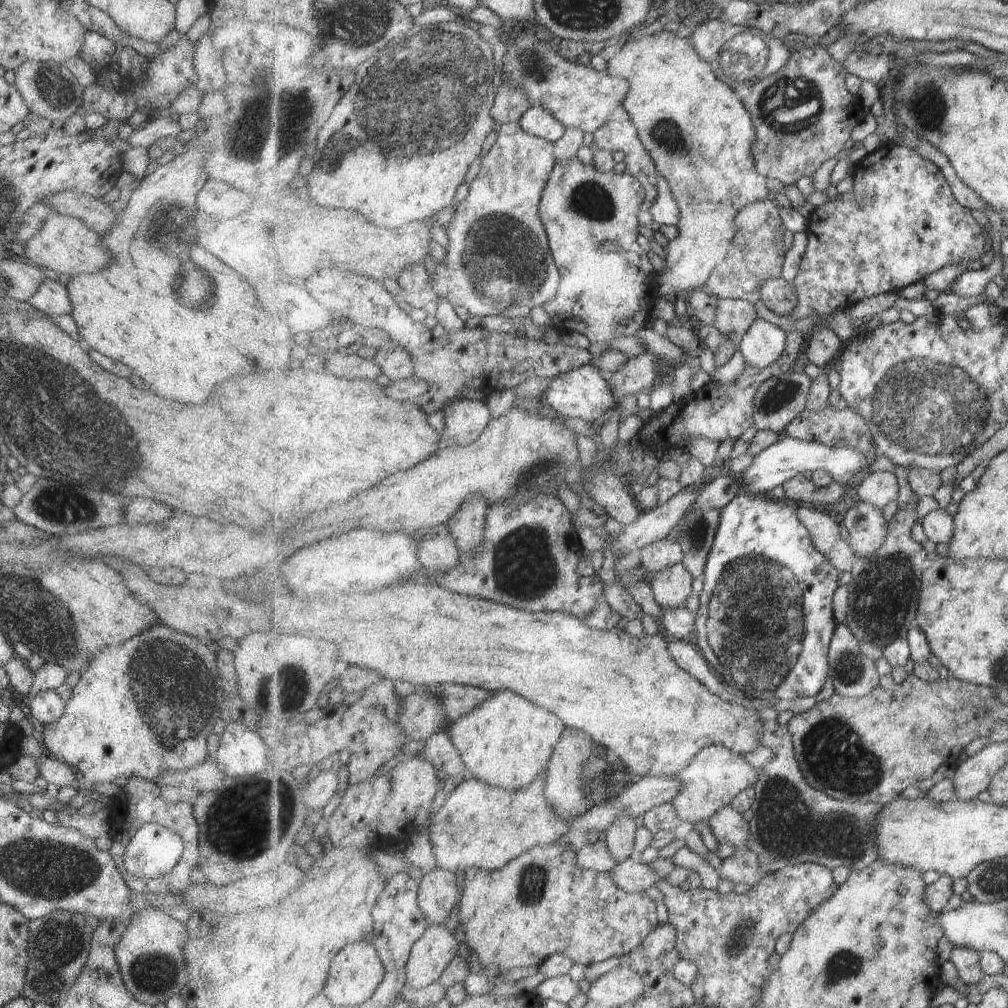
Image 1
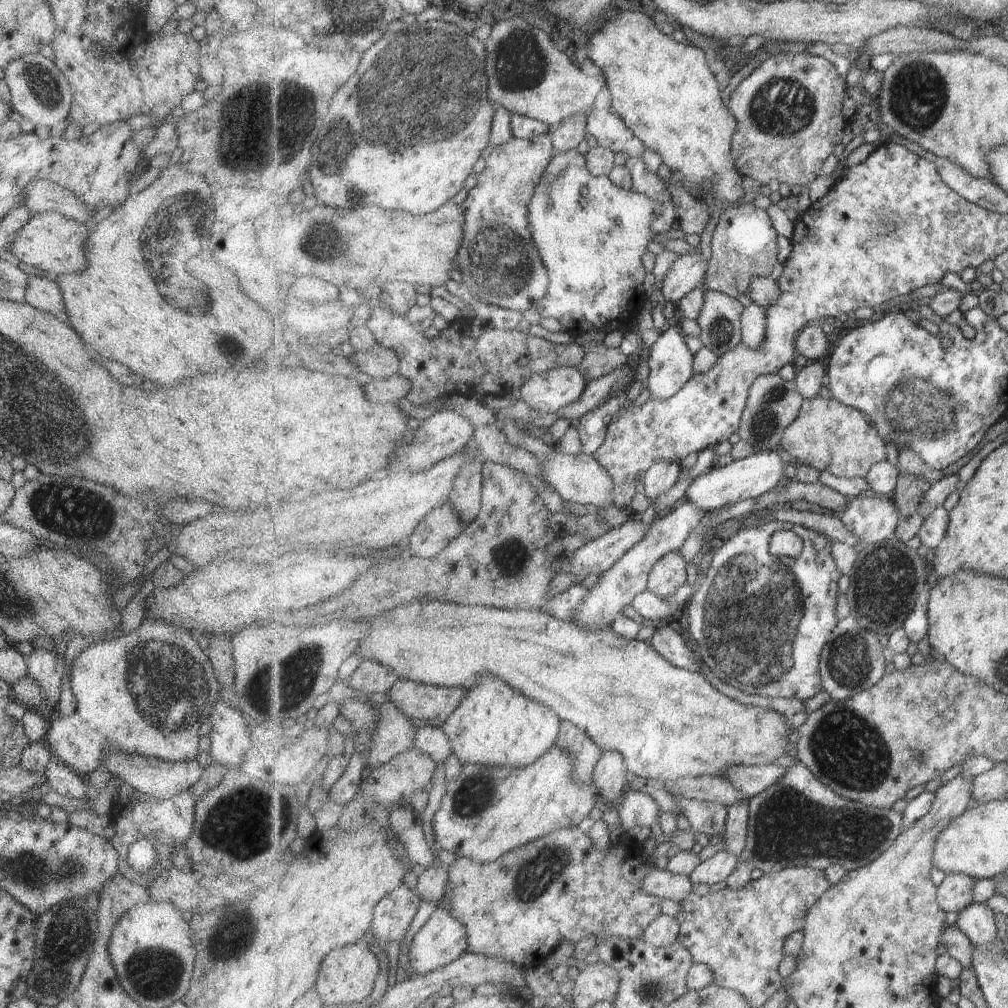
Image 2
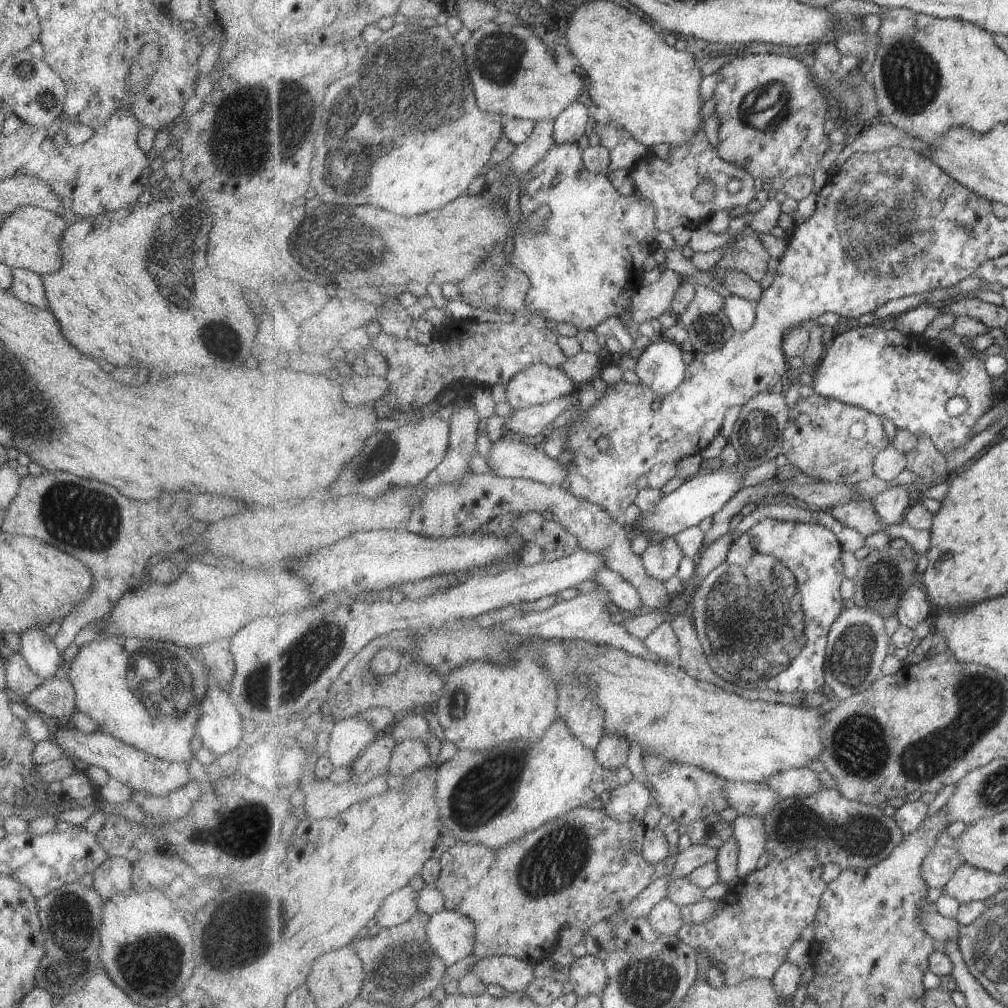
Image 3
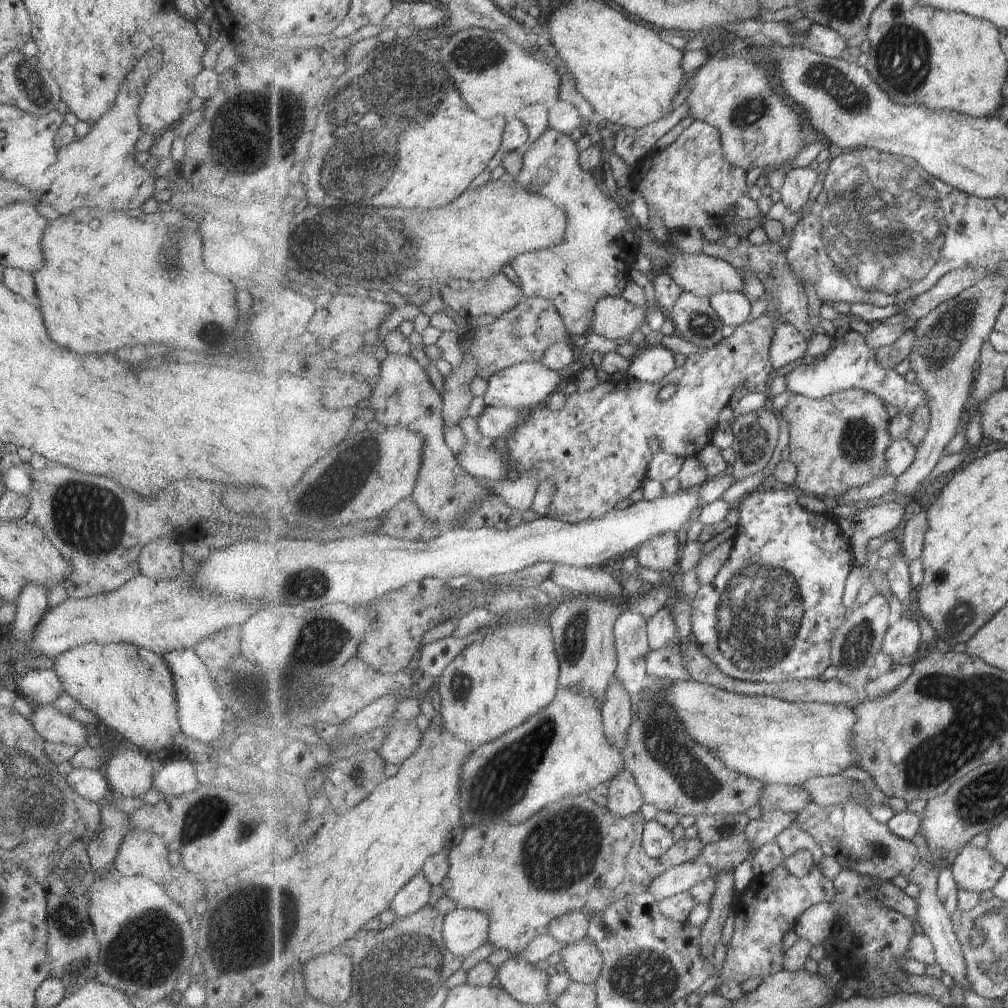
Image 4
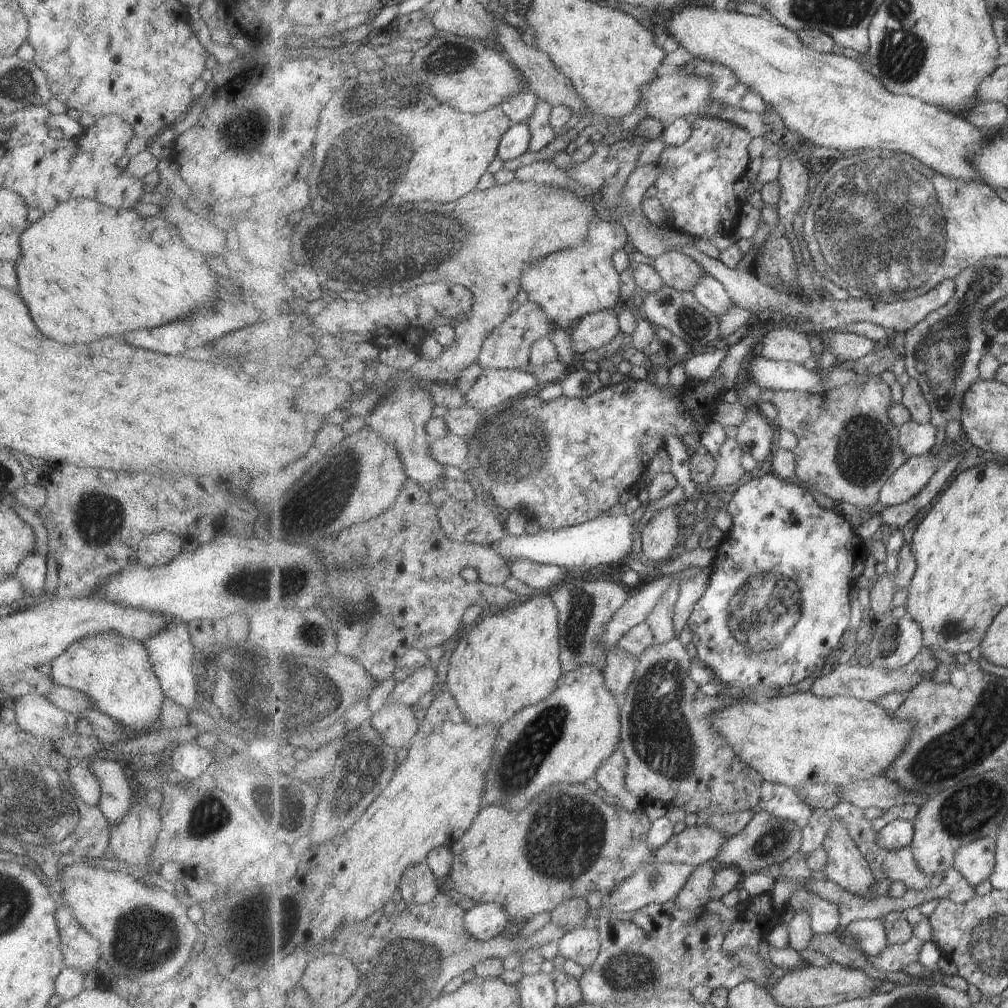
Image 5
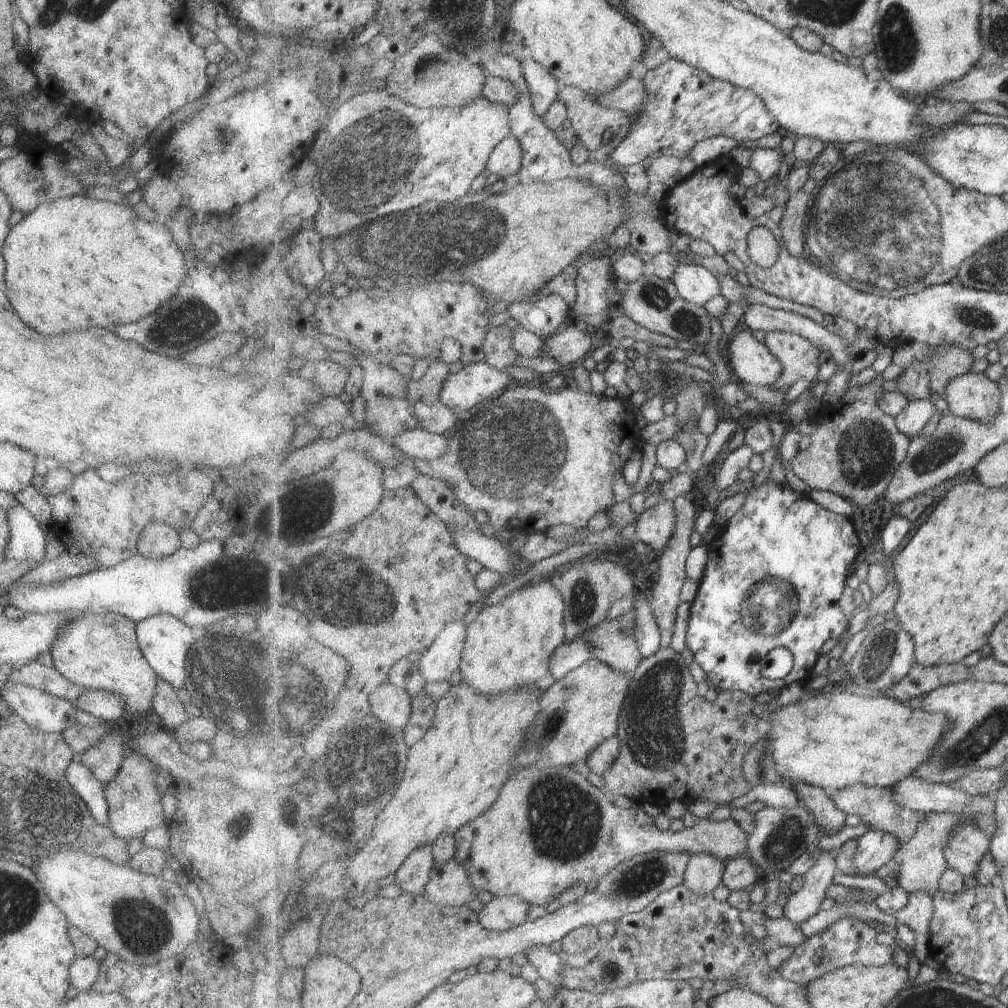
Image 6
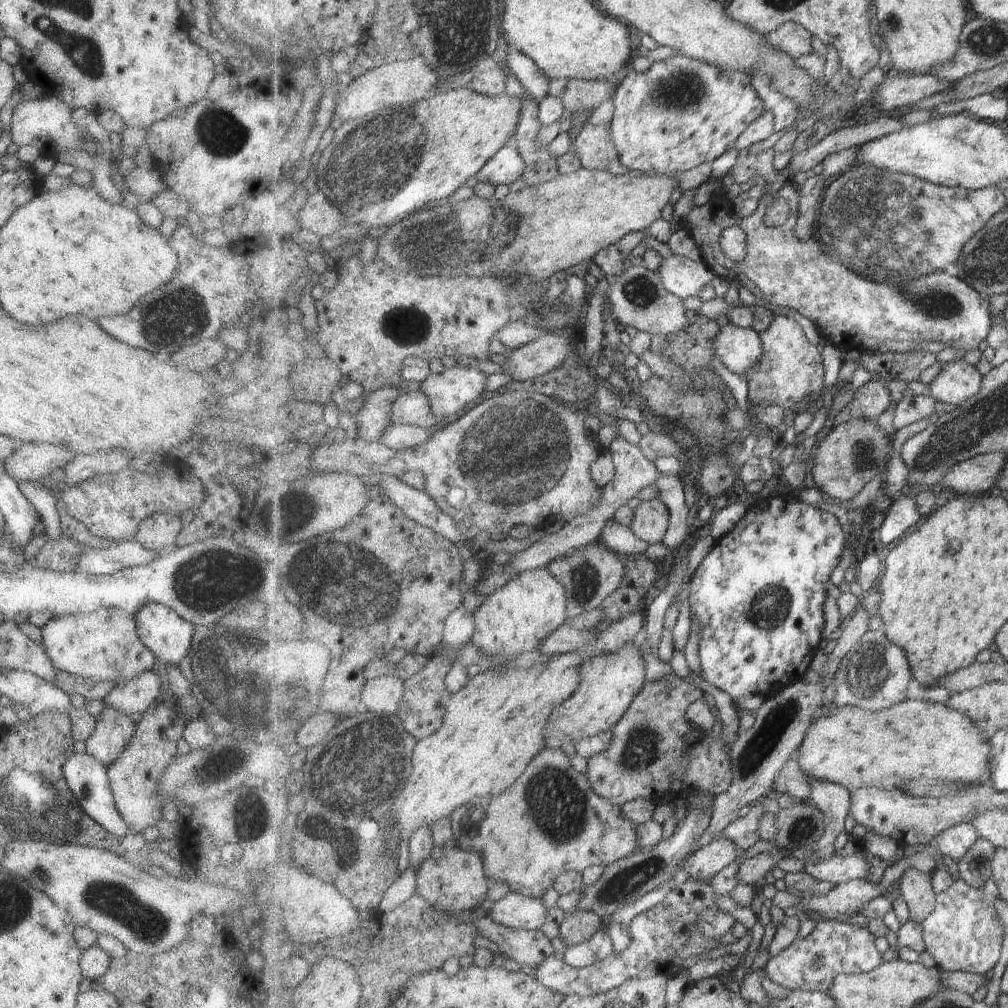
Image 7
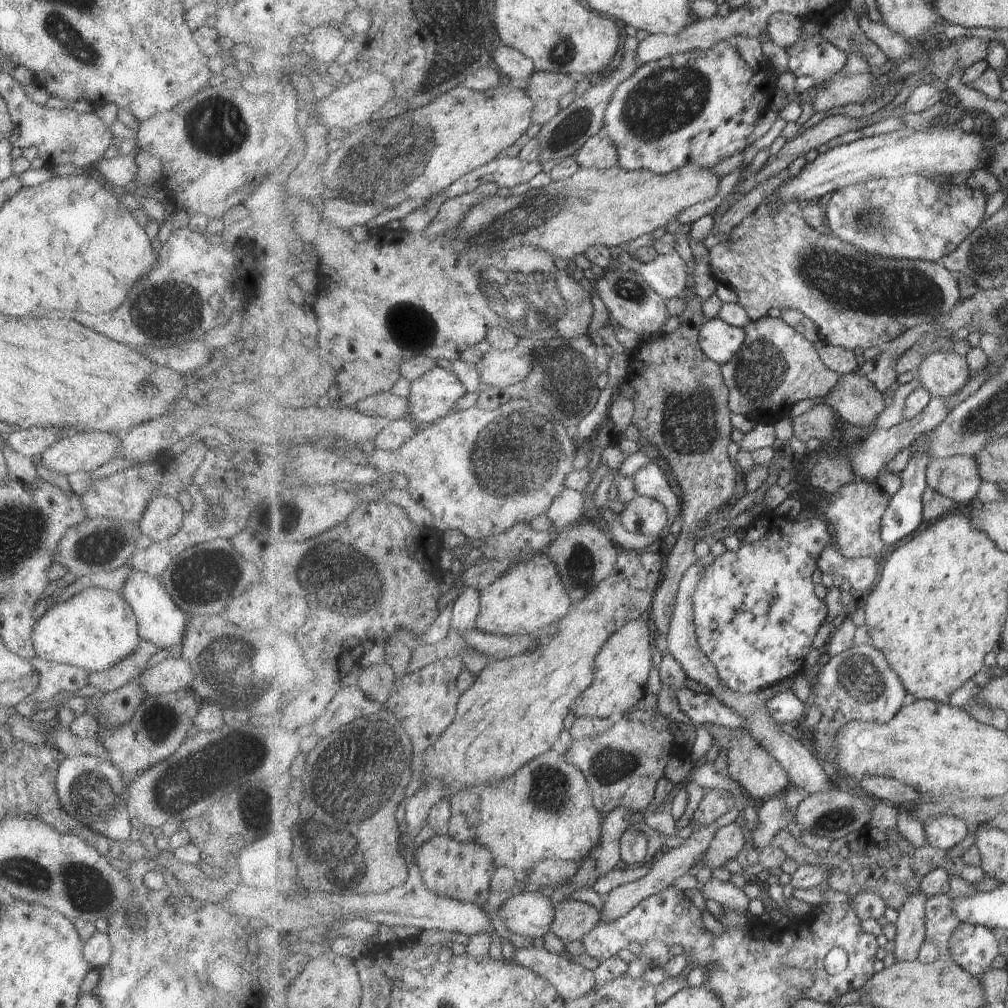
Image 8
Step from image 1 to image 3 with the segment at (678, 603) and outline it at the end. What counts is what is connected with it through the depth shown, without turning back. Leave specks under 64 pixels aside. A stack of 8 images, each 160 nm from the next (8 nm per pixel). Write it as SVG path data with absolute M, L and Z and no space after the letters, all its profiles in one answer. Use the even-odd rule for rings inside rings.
M665 537L658 543L648 545L641 555L644 567L649 576L660 580L662 583L675 578L679 564L683 560L683 550L679 548L674 537Z

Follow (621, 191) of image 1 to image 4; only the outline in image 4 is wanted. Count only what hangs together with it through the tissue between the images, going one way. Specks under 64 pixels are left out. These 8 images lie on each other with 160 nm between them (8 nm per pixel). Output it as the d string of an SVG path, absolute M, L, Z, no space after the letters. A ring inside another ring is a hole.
M549 127L538 141L524 150L524 167L517 180L530 191L550 198L568 214L569 238L563 244L523 253L516 257L511 266L517 274L525 297L541 297L552 300L564 319L569 334L587 335L590 333L597 303L605 297L621 297L631 272L635 254L640 251L635 234L636 224L632 218L625 218L621 206L610 197L611 185L601 172L591 174L580 165L580 151L569 135Z

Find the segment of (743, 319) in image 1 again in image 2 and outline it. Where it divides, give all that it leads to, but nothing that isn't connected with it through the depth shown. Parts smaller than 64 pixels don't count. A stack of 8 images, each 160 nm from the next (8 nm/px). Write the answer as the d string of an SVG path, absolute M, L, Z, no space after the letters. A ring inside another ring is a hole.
M704 288L704 305L699 318L696 320L701 327L699 339L703 346L713 352L716 356L724 355L727 351L732 351L742 343L742 312L744 306L738 299L728 294Z

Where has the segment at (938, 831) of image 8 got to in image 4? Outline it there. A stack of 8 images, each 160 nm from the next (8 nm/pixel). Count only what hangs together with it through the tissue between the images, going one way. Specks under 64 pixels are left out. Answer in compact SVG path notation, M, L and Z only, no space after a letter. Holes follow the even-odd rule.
M961 848L955 864L950 868L958 889L985 892L993 890L1004 873L1004 866L996 862L987 848Z

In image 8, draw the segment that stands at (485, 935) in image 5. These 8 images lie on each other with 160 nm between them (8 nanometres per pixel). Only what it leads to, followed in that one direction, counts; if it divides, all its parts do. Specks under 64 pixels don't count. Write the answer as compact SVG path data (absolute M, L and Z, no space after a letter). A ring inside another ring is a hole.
M527 888L509 898L498 915L511 933L533 939L545 936L552 930L556 907L539 889Z

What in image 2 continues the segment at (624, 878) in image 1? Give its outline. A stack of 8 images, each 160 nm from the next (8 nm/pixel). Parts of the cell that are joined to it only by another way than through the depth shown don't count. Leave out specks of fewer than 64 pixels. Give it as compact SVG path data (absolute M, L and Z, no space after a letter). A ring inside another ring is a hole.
M655 869L644 881L644 891L662 901L682 903L693 893L690 877L672 873L669 869Z

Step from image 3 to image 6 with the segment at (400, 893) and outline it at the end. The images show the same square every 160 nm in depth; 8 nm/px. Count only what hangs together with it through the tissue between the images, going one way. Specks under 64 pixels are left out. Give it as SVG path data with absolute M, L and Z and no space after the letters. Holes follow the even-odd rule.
M433 845L417 847L396 872L396 885L402 892L424 896L435 863Z

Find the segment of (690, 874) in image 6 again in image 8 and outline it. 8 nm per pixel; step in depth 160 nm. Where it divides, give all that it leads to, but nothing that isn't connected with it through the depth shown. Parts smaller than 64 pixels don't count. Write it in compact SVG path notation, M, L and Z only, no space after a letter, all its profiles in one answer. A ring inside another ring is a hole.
M737 823L724 825L717 830L709 850L700 862L711 871L719 868L745 850L745 832Z

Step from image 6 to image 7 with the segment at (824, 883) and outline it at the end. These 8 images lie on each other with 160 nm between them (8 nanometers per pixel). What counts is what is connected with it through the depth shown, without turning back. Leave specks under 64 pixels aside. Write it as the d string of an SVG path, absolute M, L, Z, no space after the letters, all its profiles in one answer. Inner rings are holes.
M811 780L811 802L825 816L825 834L817 844L816 856L825 860L835 856L835 840L845 831L845 818L851 809L851 792L843 786L827 780Z

